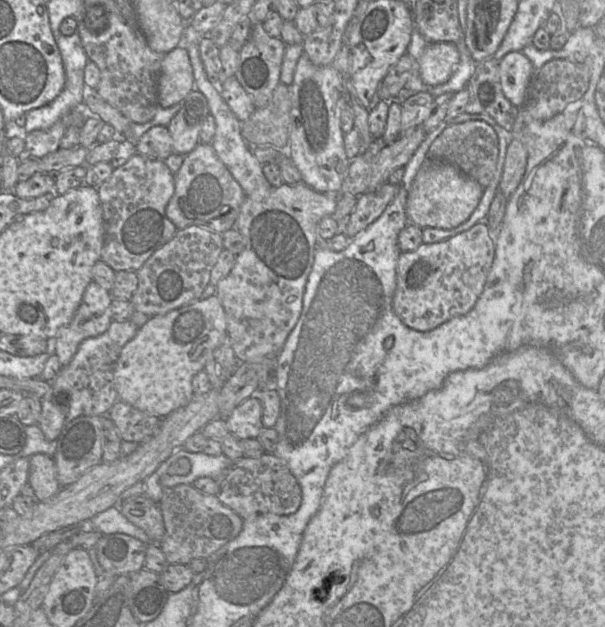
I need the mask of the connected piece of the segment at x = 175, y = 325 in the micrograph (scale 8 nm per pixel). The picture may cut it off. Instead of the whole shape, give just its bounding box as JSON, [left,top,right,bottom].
[114,295,227,418]

